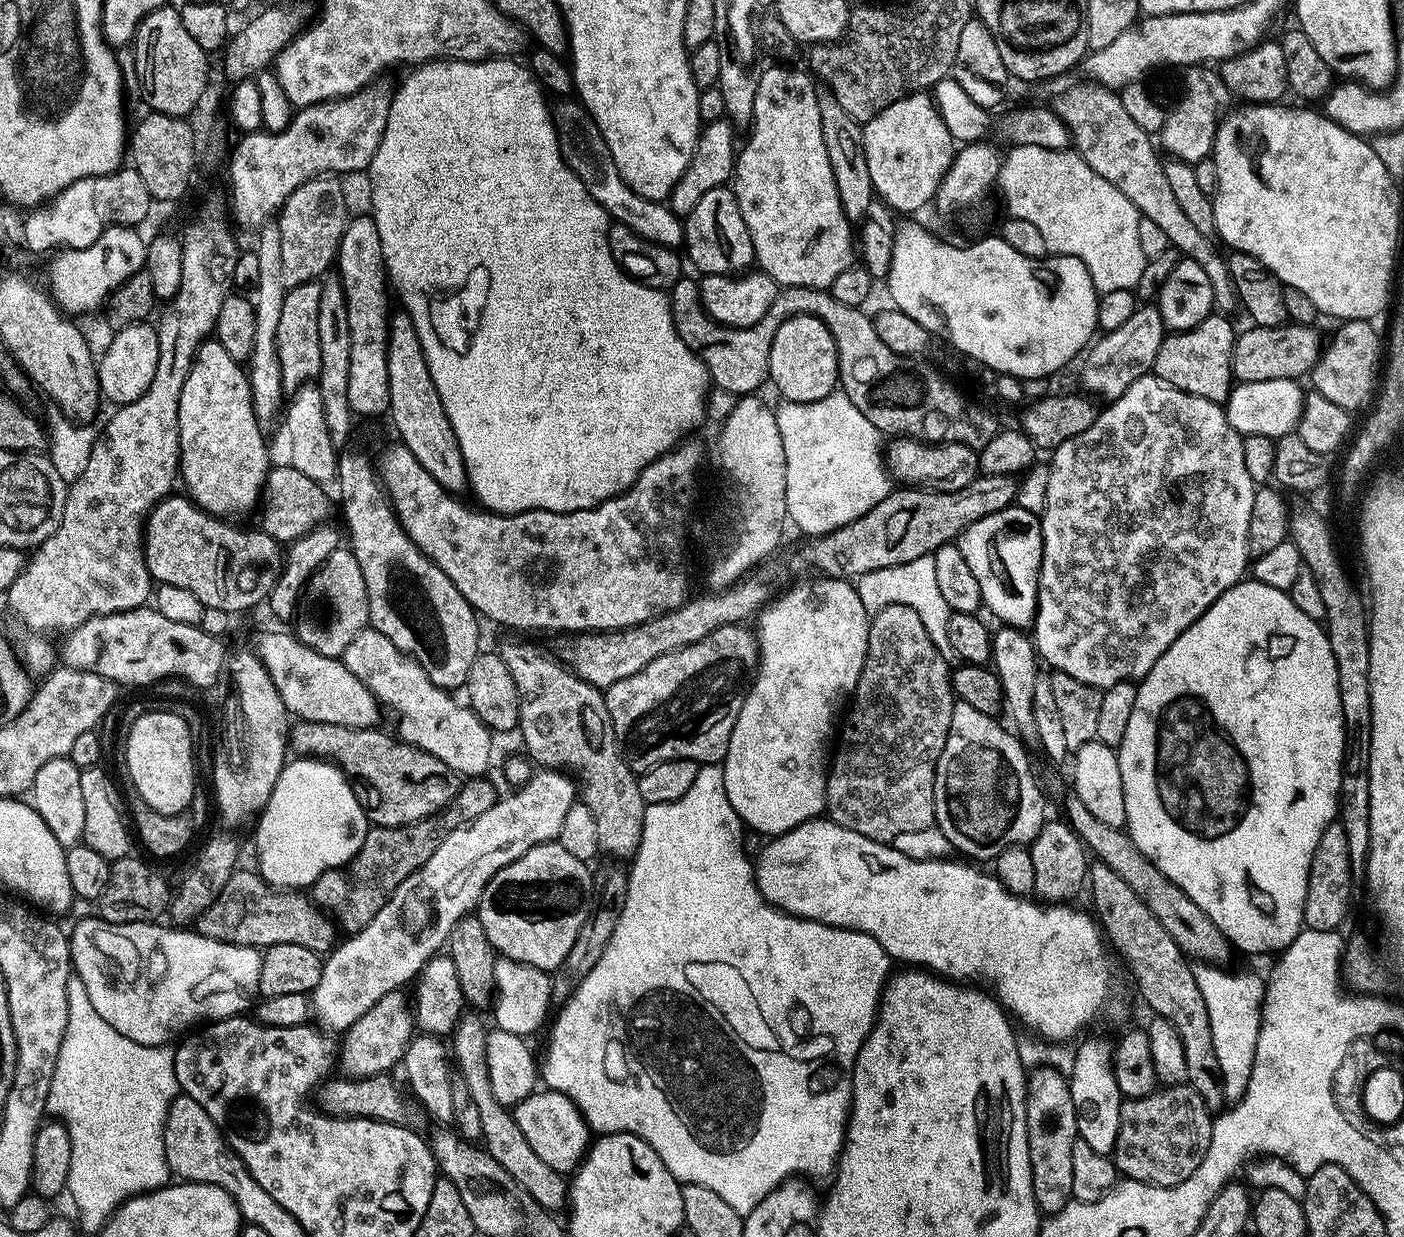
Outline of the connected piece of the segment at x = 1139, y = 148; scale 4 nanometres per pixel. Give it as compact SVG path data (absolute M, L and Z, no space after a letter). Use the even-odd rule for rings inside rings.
M1083 82L1068 88L1054 103L1054 111L1068 127L1068 134L1075 151L1094 170L1102 174L1110 186L1122 190L1130 202L1139 210L1141 217L1155 222L1163 230L1173 249L1177 248L1183 259L1191 260L1197 269L1204 271L1208 279L1207 291L1210 300L1217 304L1219 311L1232 314L1237 311L1236 287L1230 278L1230 270L1225 253L1212 245L1212 236L1204 236L1198 226L1193 226L1190 218L1178 207L1178 202L1170 190L1161 157L1156 157L1157 149L1149 133L1143 132L1126 114L1119 95L1113 89L1103 88L1095 82ZM1152 144L1153 148L1152 149ZM1212 291L1212 292L1211 292Z

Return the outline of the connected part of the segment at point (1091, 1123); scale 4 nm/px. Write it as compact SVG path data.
M1092 1038L1077 1047L1074 1068L1070 1073L1078 1137L1095 1153L1107 1157L1111 1157L1116 1150L1122 1103L1120 1087L1114 1076L1113 1053L1110 1042Z

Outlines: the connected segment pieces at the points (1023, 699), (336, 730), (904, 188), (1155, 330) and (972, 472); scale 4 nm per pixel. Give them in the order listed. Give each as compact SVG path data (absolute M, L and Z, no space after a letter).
M1000 626L997 629L992 632L990 664L1000 680L1004 694L1003 719L1015 729L1027 745L1039 745L1038 726L1034 720L1034 682L1038 682L1042 674L1042 664L1037 657L1036 646L1032 643L1031 635L1023 628Z
M296 720L290 728L290 748L293 753L304 758L323 758L340 765L345 776L358 786L362 803L370 813L370 820L377 828L393 828L403 824L413 824L425 820L440 811L460 792L461 777L446 762L434 758L434 754L423 752L405 740L397 738L391 731L380 732L375 728L351 728L334 726L330 722Z
M927 91L904 96L870 118L863 130L873 193L896 212L916 212L927 204L929 207L958 151L957 141L946 130L946 122L942 122L933 97Z
M1141 303L1123 326L1113 332L1103 333L1099 337L1101 340L1097 339L1087 349L1083 357L1084 365L1080 368L1083 391L1101 401L1104 399L1104 402L1111 402L1126 394L1126 390L1130 390L1130 386L1134 386L1138 378L1152 372L1154 358L1158 358L1158 350L1162 347L1165 335L1166 329L1159 307L1155 303Z
M896 438L886 448L886 463L893 481L930 492L953 492L970 486L981 475L980 453L965 444L933 444L920 438Z

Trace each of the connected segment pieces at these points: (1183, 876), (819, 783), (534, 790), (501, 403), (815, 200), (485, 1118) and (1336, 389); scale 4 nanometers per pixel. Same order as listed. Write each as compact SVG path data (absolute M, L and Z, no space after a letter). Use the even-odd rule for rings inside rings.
M1251 578L1241 579L1240 583L1223 592L1212 603L1170 645L1166 654L1162 654L1162 658L1158 658L1158 662L1154 662L1154 666L1144 675L1143 680L1139 681L1134 698L1134 710L1130 713L1130 723L1126 725L1126 738L1122 738L1116 757L1118 766L1122 770L1122 790L1126 798L1126 831L1128 837L1134 842L1134 846L1138 846L1138 850L1142 850L1142 854L1146 854L1146 858L1150 858L1150 862L1154 862L1154 866L1158 866L1158 870L1162 874L1166 874L1166 878L1170 878L1170 882L1174 882L1174 886L1181 888L1195 904L1202 906L1202 910L1208 915L1210 922L1214 922L1214 926L1218 926L1218 930L1222 930L1222 934L1237 953L1273 952L1276 954L1286 946L1290 946L1290 942L1294 942L1296 935L1304 928L1304 903L1308 889L1310 862L1314 858L1314 850L1318 850L1318 838L1322 838L1322 830L1326 830L1326 826L1334 823L1340 810L1340 783L1344 765L1344 719L1342 718L1342 702L1338 694L1338 670L1334 666L1334 654L1330 650L1327 631L1317 621L1302 614L1302 610L1298 610L1298 606L1292 601L1288 592L1278 590L1274 586L1266 586Z
M817 575L814 586L802 592L804 594L796 594L796 600L804 596L806 604L810 600L814 606L802 606L802 602L798 602L798 612L788 612L788 602L782 602L777 595L759 613L760 671L752 681L738 722L734 722L730 746L722 761L726 798L730 798L734 814L738 814L741 824L751 831L753 828L761 832L764 838L780 836L807 820L817 819L825 811L830 749L838 728L836 715L840 712L840 703L843 700L845 703L856 691L866 662L870 613L862 606L855 587L846 580Z
M541 767L533 771L532 777L511 794L513 796L501 795L496 804L486 810L486 814L478 814L476 820L469 820L449 832L436 845L434 854L430 854L428 861L400 883L386 906L382 906L382 910L374 914L374 918L363 930L351 933L345 939L348 940L345 944L344 941L337 943L327 953L322 978L318 978L318 986L310 994L317 1025L333 1033L337 1032L336 1034L343 1033L386 994L403 989L407 980L408 983L415 981L424 963L447 945L450 930L454 930L454 922L469 915L479 905L486 882L490 882L490 878L494 878L494 874L498 874L502 866L522 858L526 850L555 841L559 837L567 811L572 804L577 803L578 784L567 771Z
M493 58L493 59L491 59L491 60L433 60L433 61L431 61L431 62L429 62L429 63L426 63L426 64L422 64L422 65L419 65L419 66L416 66L416 67L413 67L413 68L412 68L412 69L411 69L411 71L409 71L409 72L412 72L412 73L410 73L410 74L409 74L409 76L408 76L408 77L406 77L406 78L405 78L405 80L404 80L404 85L402 85L402 86L401 86L401 88L400 88L400 89L398 89L398 90L397 90L397 89L395 89L395 92L394 92L394 95L393 95L393 98L392 98L392 105L391 105L391 106L390 106L390 114L389 114L389 115L388 115L388 121L387 121L387 122L386 122L386 130L385 130L385 131L384 131L384 133L383 133L383 134L382 134L382 142L381 142L381 143L380 143L380 145L379 145L379 146L378 146L378 154L374 154L374 158L373 158L373 159L372 159L372 165L370 165L370 167L368 167L368 169L367 169L367 170L366 170L366 177L367 177L367 176L368 176L368 184L369 184L369 186L370 186L370 187L372 187L372 209L370 209L370 212L371 212L371 217L372 217L372 221L373 221L373 222L375 222L375 223L376 223L376 225L377 225L377 226L378 226L378 238L382 238L382 258L383 258L383 259L384 259L384 271L385 271L385 272L387 272L387 274L388 274L388 278L389 278L389 281L390 281L390 284L391 284L391 287L392 287L392 288L393 288L393 289L394 289L394 292L395 292L395 295L396 295L396 292L397 292L397 294L398 294L398 295L400 295L400 296L401 296L401 298L402 298L402 299L404 299L404 304L402 304L402 308L403 308L403 311L405 311L405 312L407 312L407 314L408 314L408 316L409 316L409 318L411 318L411 319L412 319L412 321L413 321L413 322L414 322L414 330L418 330L418 342L422 342L422 354L423 354L423 355L424 355L424 357L425 357L425 358L426 358L426 366L427 366L427 367L428 367L428 369L429 369L429 370L430 370L430 378L434 378L434 386L435 386L435 387L436 387L436 389L437 389L437 390L438 390L438 398L442 398L442 406L443 406L443 407L444 407L444 409L445 409L445 410L446 410L446 418L450 418L450 426L454 426L454 434L455 434L455 435L456 435L456 437L457 437L457 438L458 438L458 446L459 446L459 447L460 447L460 449L461 449L461 450L462 450L462 458L463 458L463 459L464 459L464 465L465 465L465 466L466 466L466 470L467 470L467 471L468 471L468 482L469 482L469 485L470 485L470 488L471 488L471 491L473 491L473 490L474 490L474 491L476 491L476 496L477 496L477 498L478 498L478 499L480 499L480 500L481 500L481 502L482 502L482 503L484 503L484 504L481 504L481 505L483 505L483 507L484 507L484 508L485 508L485 509L488 509L488 510L491 510L491 511L492 511L492 512L493 512L493 513L496 513L496 514L511 514L511 513L514 513L514 512L529 512L529 510L531 510L531 509L532 509L532 508L541 508L541 509L542 509L542 510L550 510L550 511L551 511L551 512L573 512L573 511L574 511L574 510L582 510L582 509L583 509L583 508L594 508L594 507L596 507L596 505L597 505L597 504L601 504L601 502L602 502L602 501L604 501L604 500L611 500L611 499L612 499L612 497L614 497L614 496L618 496L618 495L620 495L620 493L622 493L622 492L624 492L624 491L625 491L625 490L627 490L627 488L629 488L629 486L630 486L630 485L631 485L631 484L633 484L633 482L635 482L635 480L636 480L636 479L637 479L637 478L638 478L638 474L642 474L642 470L643 470L643 469L644 469L644 468L645 468L645 467L646 467L646 466L650 466L650 465L651 465L651 464L653 464L653 462L654 462L654 461L656 461L656 459L657 459L657 458L658 458L658 457L660 457L660 456L661 456L661 455L662 455L662 454L666 454L666 453L667 453L667 452L668 452L668 451L670 451L670 449L672 449L672 448L674 448L674 447L676 447L676 445L677 445L677 444L679 444L679 443L681 443L681 441L683 441L683 440L684 440L684 439L685 439L685 437L687 437L687 436L688 436L688 435L689 435L689 434L692 434L692 433L695 433L695 432L692 432L692 431L694 431L694 430L695 430L695 428L696 428L696 427L698 427L698 426L699 426L699 424L700 424L700 419L701 419L701 420L702 420L702 421L703 421L703 420L704 420L704 419L705 419L705 416L706 416L706 397L707 397L707 395L708 395L708 393L709 393L709 391L710 391L710 377L709 377L709 374L708 374L708 367L706 367L706 365L705 365L705 364L703 364L703 362L701 362L701 361L700 361L700 357L699 357L699 356L697 356L697 355L696 355L696 353L695 353L695 352L692 352L692 351L691 351L691 350L690 350L690 346L686 346L686 342L682 342L682 338L681 338L681 337L680 337L680 335L679 335L679 334L678 334L678 330L677 330L677 329L676 329L676 327L675 327L675 326L674 326L674 318L673 318L673 317L672 317L672 311L671 311L671 310L670 310L670 296L669 296L669 293L668 293L668 292L667 292L667 291L664 291L664 290L661 290L661 289L658 289L658 288L651 288L651 287L650 287L650 286L646 286L646 285L645 285L645 284L641 284L641 283L640 283L640 281L638 281L638 280L633 280L633 279L632 279L632 277L631 277L631 276L629 276L629 275L628 275L628 273L627 273L627 272L625 272L625 271L624 271L624 269L623 269L623 268L621 268L621 267L620 267L620 264L619 264L619 262L618 262L618 261L616 261L616 259L615 259L615 258L614 258L614 254L613 254L613 253L612 253L612 251L611 251L611 250L610 250L610 242L609 242L609 241L608 241L608 230L609 230L609 227L610 227L610 217L609 217L609 215L608 215L608 213L607 213L607 212L605 212L605 211L604 211L604 208L603 208L603 207L602 207L602 206L598 206L598 202L596 202L596 201L595 201L595 200L594 200L594 198L593 198L593 197L592 197L592 195L591 195L591 194L590 194L590 190L586 190L586 186L582 186L582 182L581 182L581 181L580 181L580 179L579 179L579 178L578 178L578 174L574 174L574 170L570 170L570 169L569 169L569 168L568 168L568 167L567 167L567 166L566 166L566 162L565 162L565 161L564 161L564 159L563 159L563 158L562 158L562 154L561 154L561 153L560 153L560 140L559 140L559 138L557 138L557 136L556 136L556 122L555 122L555 120L553 120L553 119L552 119L552 108L551 108L551 107L550 107L550 100L549 100L549 97L548 97L548 96L547 96L547 95L546 95L546 93L545 93L545 91L544 91L544 89L543 89L543 88L541 88L541 86L540 86L540 84L539 84L539 82L537 82L537 81L536 81L536 76L535 76L535 74L533 74L533 73L532 73L532 70L531 70L531 67L528 67L528 66L525 66L525 65L524 65L524 68L523 68L523 66L522 66L522 65L520 65L520 64L516 64L516 63L520 63L520 62L517 62L517 61L516 61L516 60L515 60L515 59L512 59L512 58Z
M768 68L765 72L759 73L754 94L754 114L750 121L752 133L749 134L745 144L743 141L736 158L734 191L738 206L742 210L742 222L746 222L746 230L750 230L750 242L754 246L754 260L759 271L774 278L776 284L786 288L810 286L828 290L831 289L834 278L838 278L838 274L842 274L842 270L853 267L854 228L842 210L842 202L838 198L838 186L834 186L834 170L830 170L830 157L826 155L826 142L822 142L822 117L818 115L818 84L807 71L805 72L799 72L796 68Z
M466 1012L460 1017L459 1023L450 1038L450 1048L458 1071L458 1076L465 1080L474 1103L478 1106L479 1119L482 1122L481 1139L484 1151L490 1158L497 1160L499 1166L510 1174L523 1194L532 1195L534 1201L541 1205L548 1213L559 1213L565 1207L566 1193L569 1181L565 1173L556 1172L534 1150L530 1142L526 1142L522 1130L518 1130L518 1122L512 1117L511 1111L498 1098L494 1098L494 1086L490 1086L489 1064L486 1062L486 1042L488 1028L474 1012Z
M1345 320L1337 327L1340 329L1333 334L1332 341L1323 345L1320 359L1310 373L1311 387L1322 398L1330 398L1330 402L1349 410L1369 403L1378 384L1378 365L1382 360L1382 336L1372 327L1366 320Z

